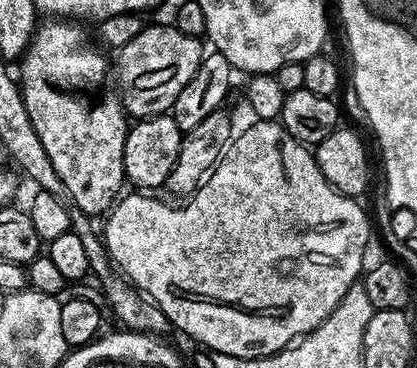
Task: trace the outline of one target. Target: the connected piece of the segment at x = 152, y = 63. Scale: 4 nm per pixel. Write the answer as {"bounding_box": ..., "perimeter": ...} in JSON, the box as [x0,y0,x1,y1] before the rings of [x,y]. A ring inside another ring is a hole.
{"bounding_box":[114,23,206,118],"perimeter":[[[149,23],[124,48],[119,49],[117,56],[120,57],[114,60],[114,76],[118,81],[125,113],[132,118],[167,113],[178,94],[182,94],[182,86],[186,86],[186,82],[190,82],[190,78],[194,78],[198,70],[200,59],[206,51],[205,45],[200,43],[197,37],[182,34],[171,23]]]}

